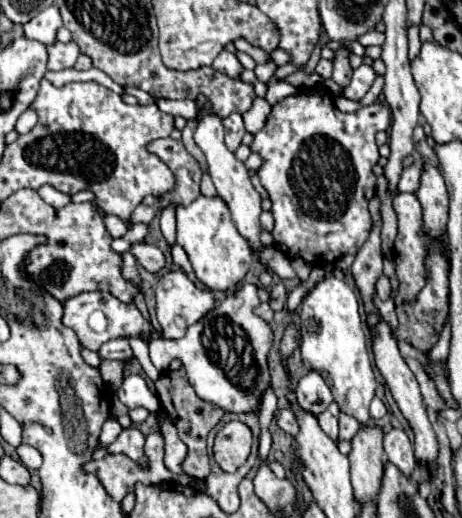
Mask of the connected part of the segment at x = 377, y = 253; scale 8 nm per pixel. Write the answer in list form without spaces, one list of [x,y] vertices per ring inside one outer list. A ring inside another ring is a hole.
[[[375,196],[369,201],[368,209],[372,215],[372,233],[368,237],[368,241],[360,247],[350,273],[358,285],[360,297],[364,301],[364,309],[366,309],[366,323],[368,327],[374,331],[374,327],[380,323],[380,313],[372,301],[374,295],[374,287],[378,277],[382,275],[382,251],[380,251],[380,213],[379,198]]]

